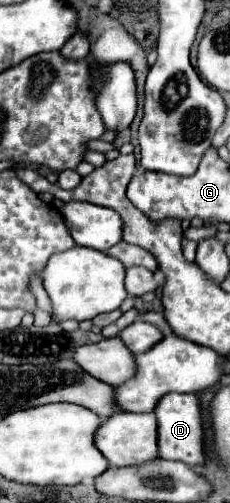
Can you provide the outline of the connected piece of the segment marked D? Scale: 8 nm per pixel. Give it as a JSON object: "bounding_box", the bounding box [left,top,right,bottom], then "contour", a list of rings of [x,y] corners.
{"bounding_box":[157,394,205,466],"contour":[[[167,394],[159,400],[157,408],[159,422],[159,454],[165,460],[179,460],[189,466],[197,466],[205,462],[205,430],[203,430],[203,414],[201,400],[197,394]]]}

